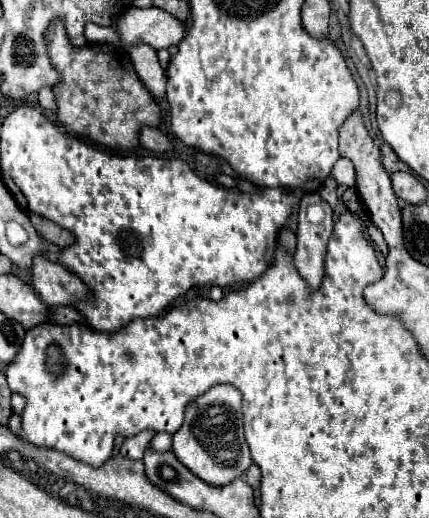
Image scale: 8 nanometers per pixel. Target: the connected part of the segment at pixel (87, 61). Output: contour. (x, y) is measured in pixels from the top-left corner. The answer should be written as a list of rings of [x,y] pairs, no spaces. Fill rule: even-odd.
[[[61,19],[53,21],[49,31],[45,31],[45,43],[49,59],[61,75],[59,83],[51,89],[57,103],[57,121],[67,131],[111,149],[133,149],[139,145],[137,137],[141,125],[159,127],[161,109],[137,77],[125,49],[107,43],[99,43],[99,47],[73,47],[65,35],[65,23]]]

